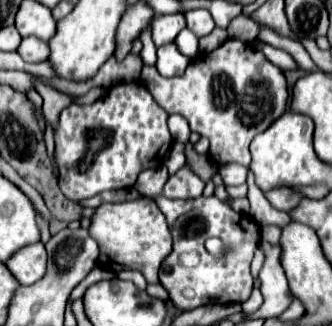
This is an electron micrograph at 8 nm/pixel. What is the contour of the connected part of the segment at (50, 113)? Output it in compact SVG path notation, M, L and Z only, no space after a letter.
M38 83L38 93L40 93L42 99L44 99L42 113L44 113L46 121L52 125L52 129L56 131L56 127L58 127L58 115L60 115L60 111L62 111L64 107L68 107L68 105L72 103L72 97L62 95L62 93L58 93L56 89L46 87L46 85L42 85L42 83Z

